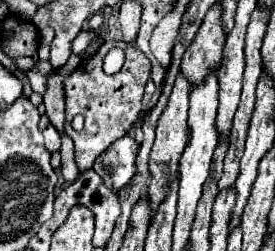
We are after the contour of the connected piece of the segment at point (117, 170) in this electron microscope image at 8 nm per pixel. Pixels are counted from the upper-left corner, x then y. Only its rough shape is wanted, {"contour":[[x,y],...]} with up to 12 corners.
{"contour":[[123,136],[93,170],[119,190],[135,176],[137,142]]}

